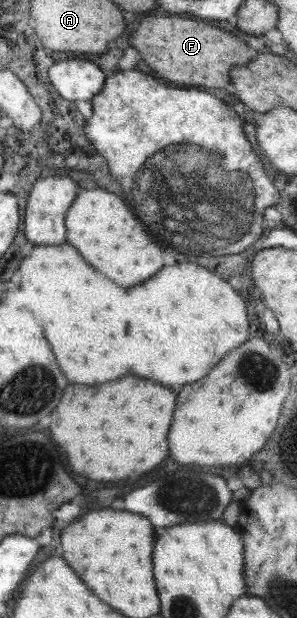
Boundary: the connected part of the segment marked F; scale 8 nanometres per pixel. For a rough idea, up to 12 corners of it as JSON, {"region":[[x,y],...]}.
{"region":[[146,17],[128,41],[174,83],[222,89],[257,54],[206,23]]}

